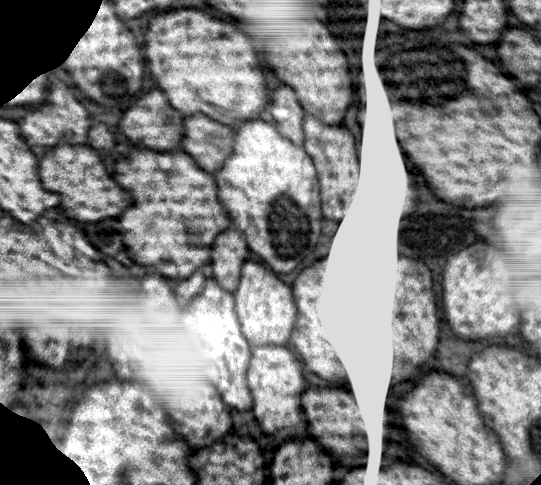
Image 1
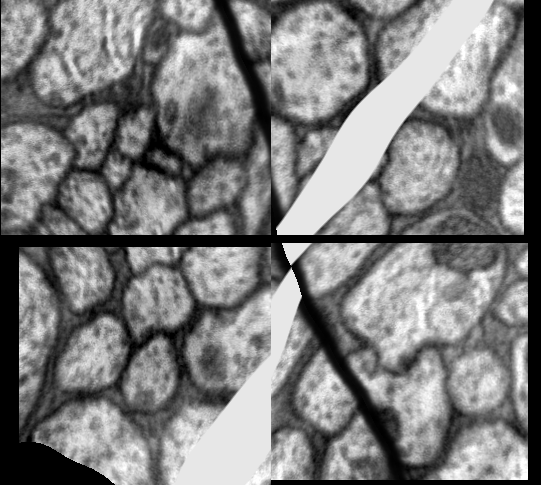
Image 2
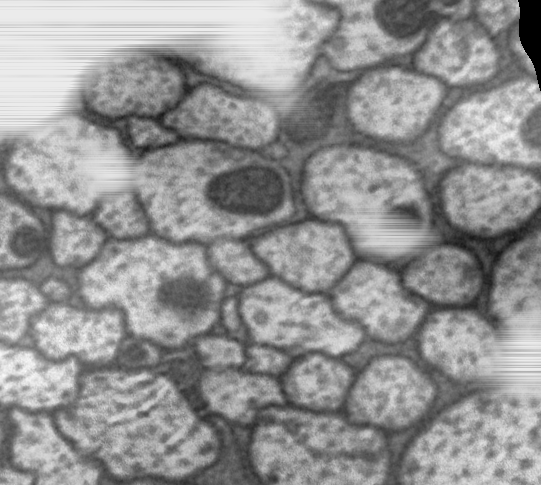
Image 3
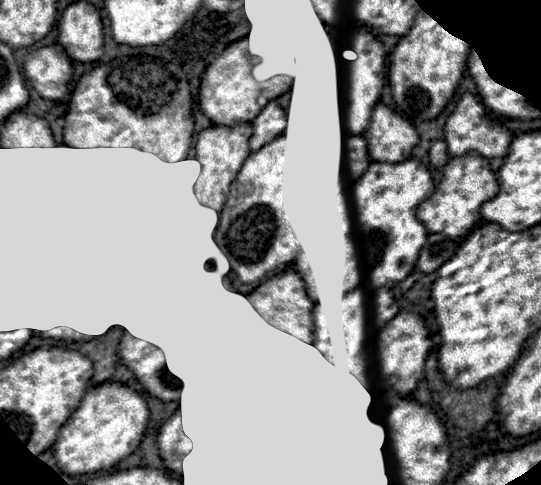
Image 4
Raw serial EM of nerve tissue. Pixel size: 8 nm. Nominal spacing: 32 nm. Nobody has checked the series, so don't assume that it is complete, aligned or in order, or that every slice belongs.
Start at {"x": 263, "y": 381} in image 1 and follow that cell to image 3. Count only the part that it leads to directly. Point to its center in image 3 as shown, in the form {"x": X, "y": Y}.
{"x": 374, "y": 296}

